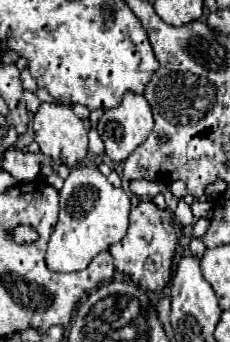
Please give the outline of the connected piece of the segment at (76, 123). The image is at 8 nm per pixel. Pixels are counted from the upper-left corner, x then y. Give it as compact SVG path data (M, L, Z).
M40 103L32 129L40 151L70 167L80 163L88 153L88 129L84 121L74 115L70 105Z

